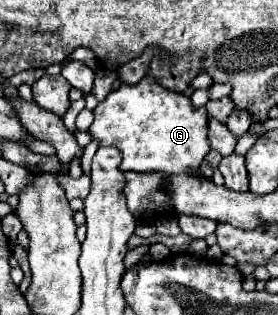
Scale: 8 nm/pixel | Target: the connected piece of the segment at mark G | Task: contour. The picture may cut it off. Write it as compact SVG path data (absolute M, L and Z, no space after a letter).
M149 76L141 78L137 84L127 86L121 84L121 88L113 90L103 102L97 104L97 108L93 110L95 120L89 126L89 136L99 140L99 146L115 146L123 160L119 164L119 168L123 172L131 170L131 172L165 172L165 174L181 174L181 172L197 172L203 158L207 156L209 142L205 138L205 122L207 122L207 112L205 108L191 108L191 100L183 94L175 94L169 92L161 86L157 86L157 82Z

